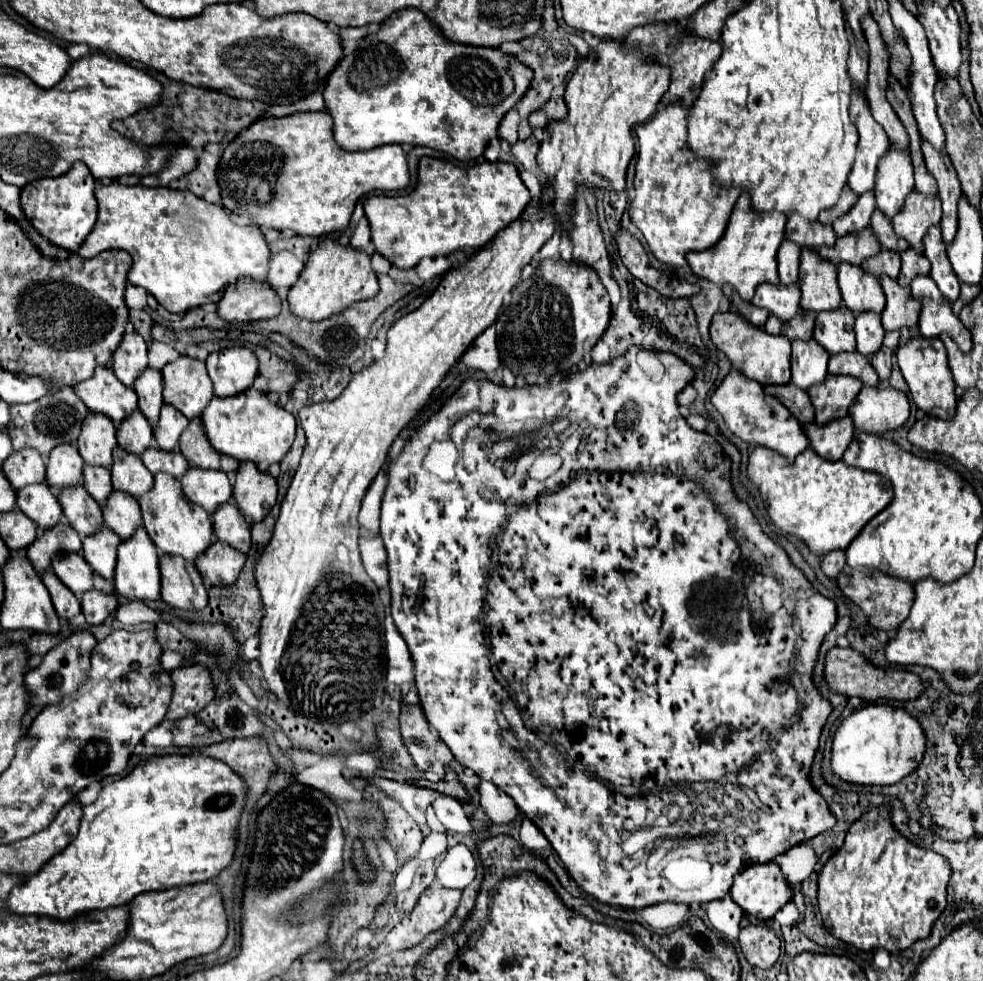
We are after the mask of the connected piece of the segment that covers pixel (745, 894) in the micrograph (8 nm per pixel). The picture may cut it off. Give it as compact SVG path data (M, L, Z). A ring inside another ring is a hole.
M767 862L755 864L737 874L729 896L749 916L759 922L767 922L791 900L791 888L787 886L779 866L775 862Z

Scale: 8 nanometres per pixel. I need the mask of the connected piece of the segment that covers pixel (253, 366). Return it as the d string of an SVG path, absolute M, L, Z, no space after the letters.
M227 348L205 360L217 398L237 396L251 388L257 376L257 358L247 348Z

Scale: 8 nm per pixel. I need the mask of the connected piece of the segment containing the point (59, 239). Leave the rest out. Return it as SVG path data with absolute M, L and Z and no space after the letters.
M75 164L71 172L59 178L41 178L33 184L21 188L21 208L29 218L33 228L41 232L51 244L77 254L83 240L91 234L97 222L97 198L95 198L95 178L85 164Z

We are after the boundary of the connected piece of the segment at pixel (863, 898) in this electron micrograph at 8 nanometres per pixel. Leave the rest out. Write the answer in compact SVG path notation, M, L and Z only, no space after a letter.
M875 808L851 824L845 836L845 844L825 862L823 870L819 872L819 912L823 916L827 932L835 938L865 952L885 948L887 952L895 954L931 934L935 920L947 908L945 888L949 878L951 868L943 856L917 848L915 844L905 840L891 826L887 808Z

